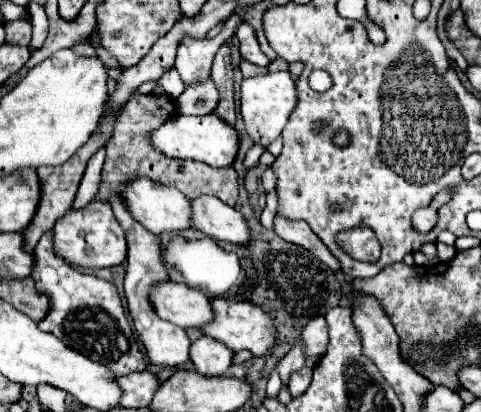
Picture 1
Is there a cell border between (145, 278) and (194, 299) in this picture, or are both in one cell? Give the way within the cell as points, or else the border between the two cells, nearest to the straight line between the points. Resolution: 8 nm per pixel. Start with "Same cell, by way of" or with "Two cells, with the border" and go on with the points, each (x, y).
Two cells, with the border (171, 277), (167, 282), (152, 288), (151, 303), (153, 309), (156, 310), (156, 314), (162, 320), (176, 324), (176, 326), (190, 333)

